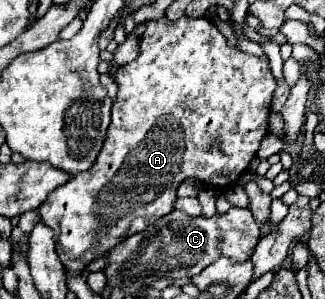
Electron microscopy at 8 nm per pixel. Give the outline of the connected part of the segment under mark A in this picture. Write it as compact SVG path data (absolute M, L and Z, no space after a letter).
M163 16L159 20L149 20L147 22L147 30L139 40L139 56L133 62L129 62L129 64L125 64L117 70L117 84L119 84L119 92L117 92L117 98L115 98L115 104L113 104L113 110L111 110L111 126L107 130L103 150L99 152L99 158L95 160L95 166L91 166L91 170L87 170L83 174L77 174L75 178L71 178L67 184L59 186L57 190L53 190L49 194L49 198L39 208L41 222L47 224L53 230L55 252L57 252L59 260L63 262L65 270L71 270L71 274L83 274L83 270L93 260L103 258L109 250L115 248L115 244L123 242L125 238L129 238L137 232L143 232L155 220L169 214L173 210L175 190L185 178L197 178L197 180L201 180L207 186L213 186L217 190L227 190L227 188L235 186L239 182L241 174L247 170L253 156L257 154L263 136L267 134L267 118L269 118L269 112L271 112L271 98L273 98L273 90L277 86L277 80L271 74L271 66L269 66L267 58L259 58L259 56L245 54L245 52L239 52L239 50L231 48L227 44L227 38L217 30L217 26L209 18L205 18L205 16L203 18L183 16L183 18L171 22Z

